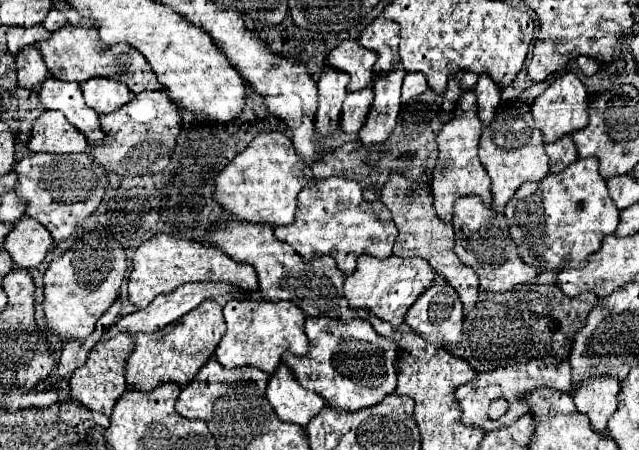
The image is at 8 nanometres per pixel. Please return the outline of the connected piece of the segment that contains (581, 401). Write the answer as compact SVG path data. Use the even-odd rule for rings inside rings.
M589 377L577 383L577 391L573 393L577 411L589 415L591 425L595 431L605 433L607 419L617 409L617 393L619 393L619 381L605 377Z

